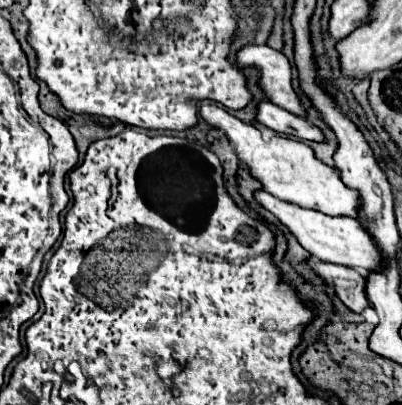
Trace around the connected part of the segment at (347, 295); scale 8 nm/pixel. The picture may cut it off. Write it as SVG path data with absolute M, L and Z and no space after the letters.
M309 260L309 266L323 276L323 280L335 290L335 294L357 314L361 314L365 308L371 306L365 294L367 274L359 270L349 270L343 266L333 266L329 262L313 262Z

